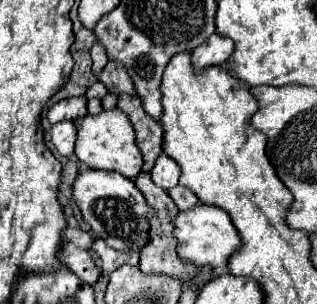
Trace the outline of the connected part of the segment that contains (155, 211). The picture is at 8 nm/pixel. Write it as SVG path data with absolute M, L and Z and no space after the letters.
M140 173L134 179L134 183L140 189L140 193L144 195L148 207L152 209L150 217L148 217L150 219L150 241L140 251L140 265L138 265L140 271L142 273L152 273L152 275L154 273L164 273L164 275L170 275L170 277L176 277L176 279L186 279L188 275L196 275L198 269L192 263L180 259L178 253L176 253L176 247L174 247L176 239L172 237L172 223L170 221L172 221L172 217L176 217L176 211L178 211L176 203L170 199L170 195L164 189L154 185L154 181L150 179L150 173Z

